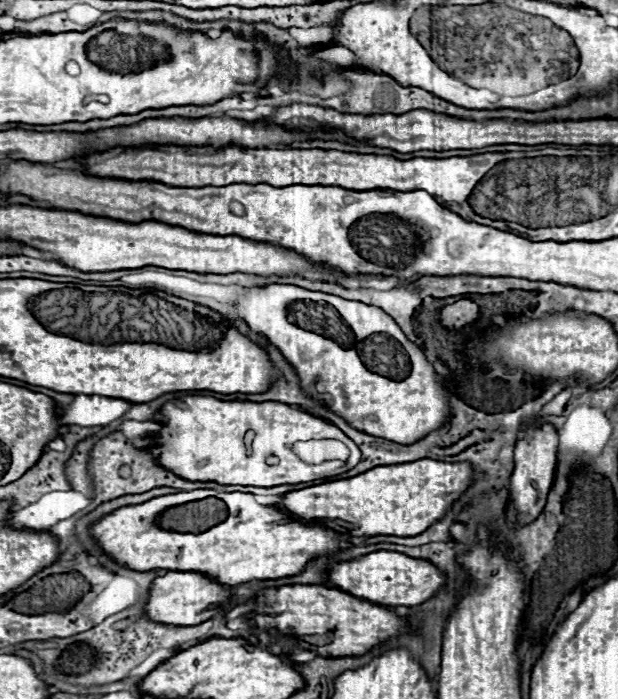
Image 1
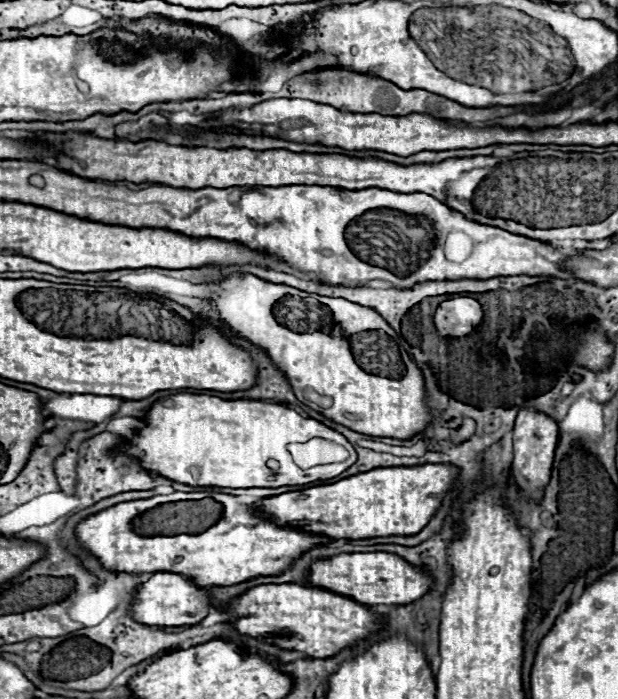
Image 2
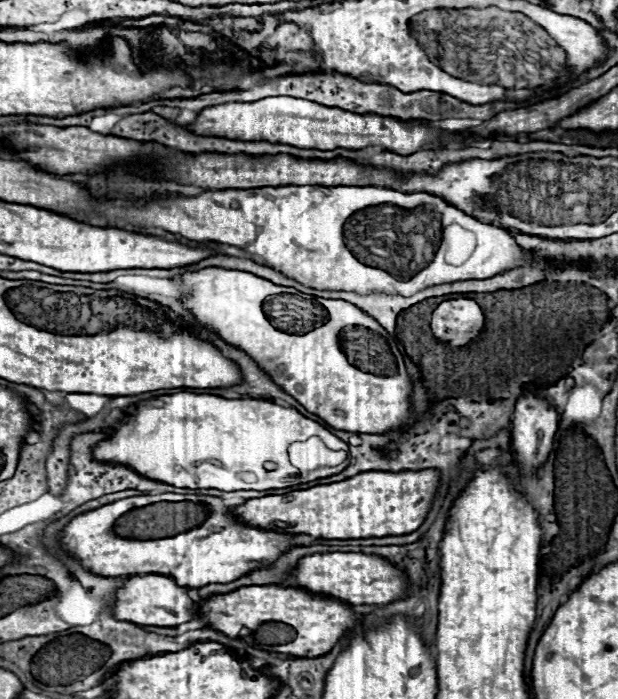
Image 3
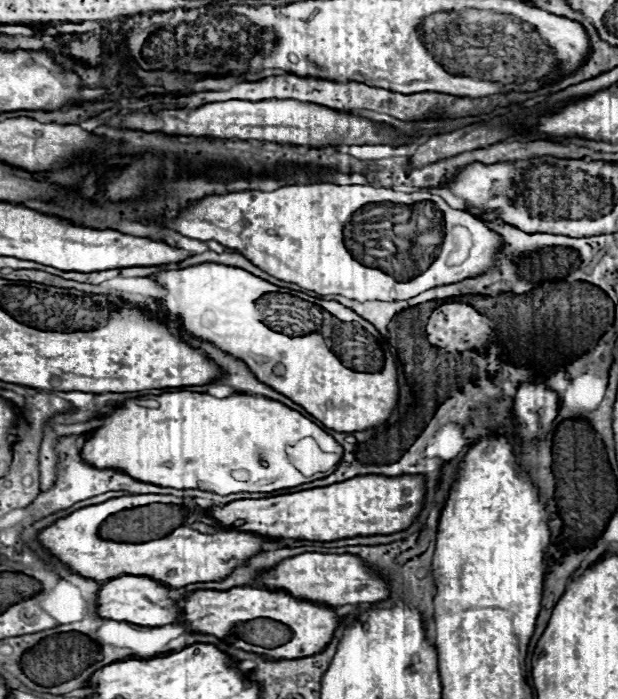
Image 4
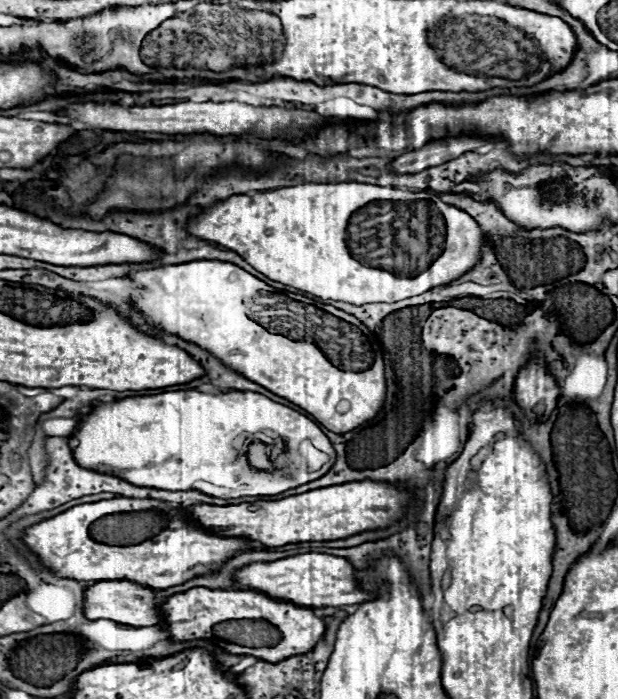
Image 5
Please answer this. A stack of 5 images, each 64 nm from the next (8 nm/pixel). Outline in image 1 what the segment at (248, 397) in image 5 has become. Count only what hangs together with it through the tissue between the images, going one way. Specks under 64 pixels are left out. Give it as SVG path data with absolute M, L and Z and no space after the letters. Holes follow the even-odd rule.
M182 396L168 402L160 410L162 430L154 434L154 450L158 450L158 462L168 470L174 470L180 478L190 482L218 482L270 488L280 484L300 484L320 478L338 476L348 472L360 462L360 448L334 424L324 422L296 406L282 402L222 402L210 396ZM254 432L246 444L246 434ZM334 438L348 446L348 460L326 460L322 464L306 464L294 452L294 442ZM276 454L278 464L266 464L266 456Z

